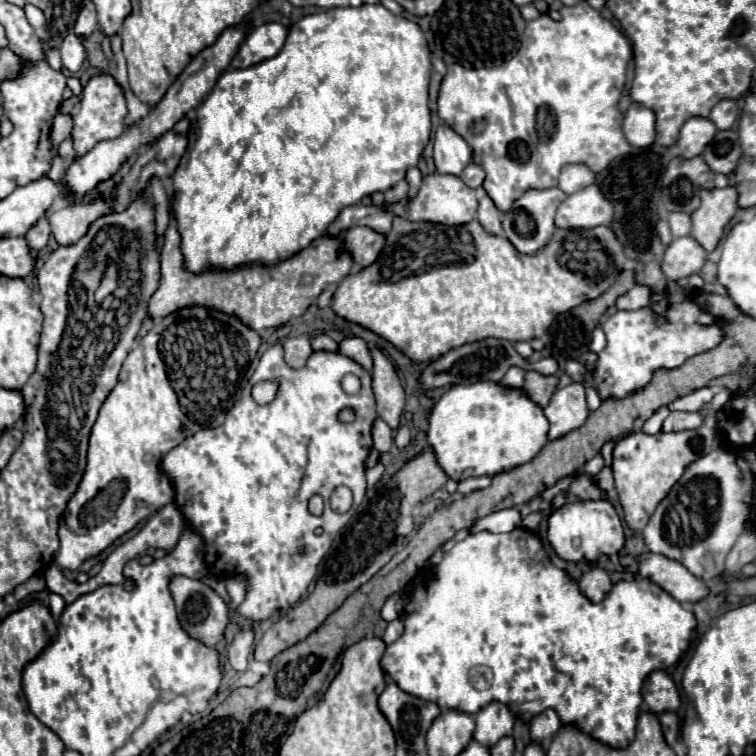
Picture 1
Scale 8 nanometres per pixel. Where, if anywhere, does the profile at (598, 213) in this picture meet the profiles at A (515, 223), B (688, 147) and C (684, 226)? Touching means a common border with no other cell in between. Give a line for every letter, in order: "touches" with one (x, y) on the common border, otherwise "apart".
A: touches (556, 211)
B: apart
C: apart

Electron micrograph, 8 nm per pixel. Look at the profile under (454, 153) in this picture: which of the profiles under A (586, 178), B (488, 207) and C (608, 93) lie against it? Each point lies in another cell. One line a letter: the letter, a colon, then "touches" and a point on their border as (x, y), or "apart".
A: apart
B: apart
C: touches (462, 138)

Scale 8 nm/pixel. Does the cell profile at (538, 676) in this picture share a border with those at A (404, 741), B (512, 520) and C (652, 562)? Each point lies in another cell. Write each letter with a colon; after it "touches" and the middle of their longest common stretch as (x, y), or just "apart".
A: touches (417, 696)
B: touches (496, 533)
C: touches (663, 589)

